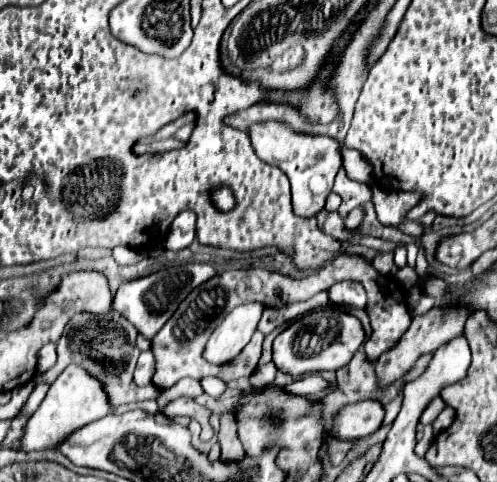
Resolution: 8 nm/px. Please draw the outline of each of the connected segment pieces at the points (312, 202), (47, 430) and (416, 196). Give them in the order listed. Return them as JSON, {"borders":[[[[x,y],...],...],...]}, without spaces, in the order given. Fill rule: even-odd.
{"borders":[[[[264,122],[250,128],[252,146],[256,154],[272,164],[278,166],[282,172],[286,172],[290,184],[292,184],[292,208],[298,216],[316,216],[326,196],[332,192],[334,176],[342,168],[342,154],[340,144],[328,136],[306,136],[294,132],[288,124],[282,122]]],[[[68,366],[56,382],[50,386],[46,398],[42,400],[40,408],[30,416],[28,424],[24,426],[24,434],[20,438],[20,450],[22,452],[36,452],[36,450],[48,450],[60,446],[72,432],[78,428],[96,422],[104,418],[110,412],[108,408],[108,398],[104,396],[100,382],[92,380],[84,368]]],[[[372,186],[374,207],[379,222],[385,226],[397,226],[406,219],[406,214],[421,200],[423,194],[414,191],[384,190]]]]}

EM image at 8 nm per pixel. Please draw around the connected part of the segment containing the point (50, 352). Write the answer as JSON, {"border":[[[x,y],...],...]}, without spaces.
{"border":[[[50,342],[44,348],[40,348],[38,352],[40,360],[38,360],[38,372],[46,372],[48,368],[52,368],[56,364],[56,344]]]}

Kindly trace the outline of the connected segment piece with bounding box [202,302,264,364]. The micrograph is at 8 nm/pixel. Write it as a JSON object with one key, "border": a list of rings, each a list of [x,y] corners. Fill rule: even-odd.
{"border":[[[260,302],[234,308],[222,324],[212,332],[202,356],[210,364],[224,364],[232,360],[252,338],[264,306]]]}

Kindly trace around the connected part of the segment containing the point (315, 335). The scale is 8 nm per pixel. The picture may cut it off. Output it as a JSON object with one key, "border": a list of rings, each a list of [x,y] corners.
{"border":[[[322,310],[310,312],[298,320],[294,320],[282,334],[274,340],[274,364],[278,370],[288,372],[292,376],[300,376],[306,372],[322,372],[322,370],[340,370],[346,366],[354,352],[364,342],[364,330],[358,318],[348,316],[338,310]]]}

